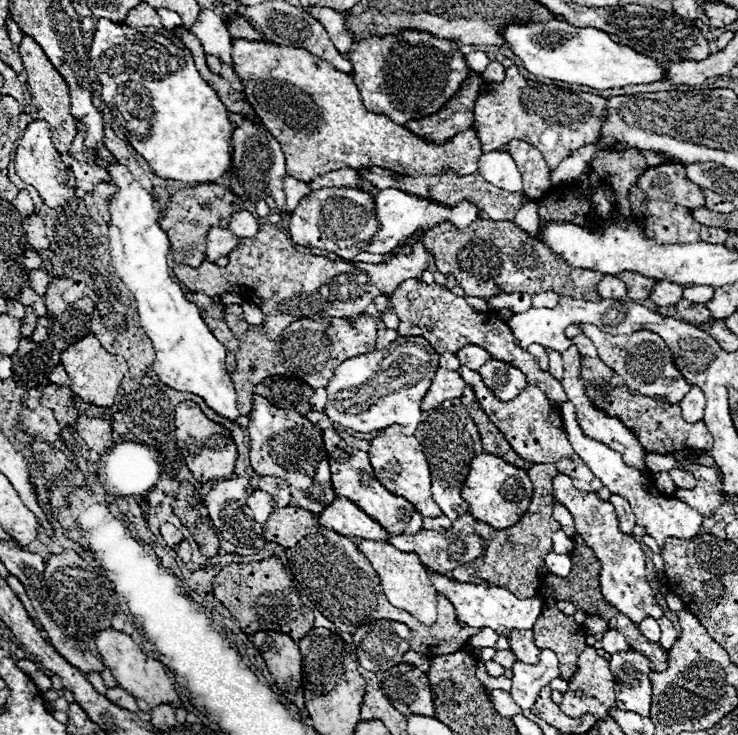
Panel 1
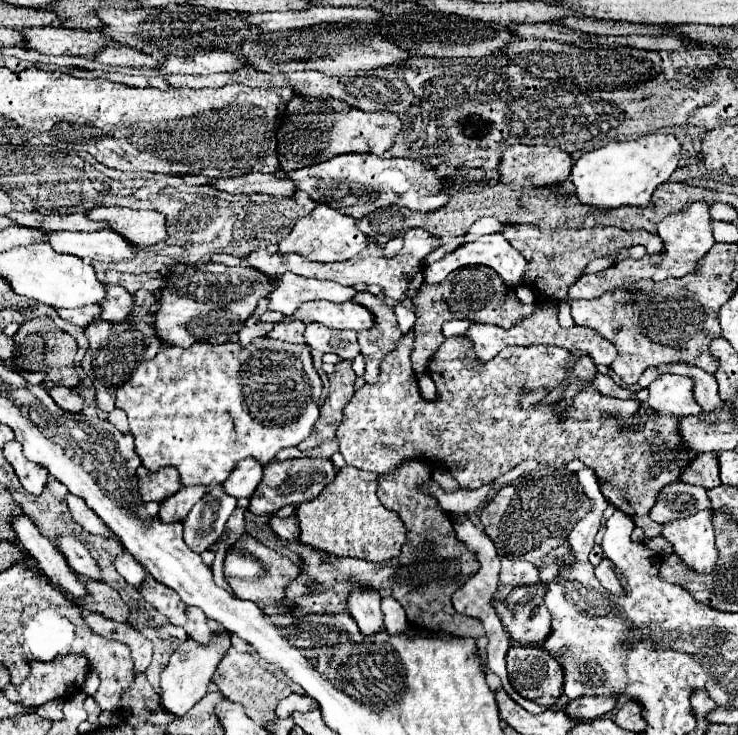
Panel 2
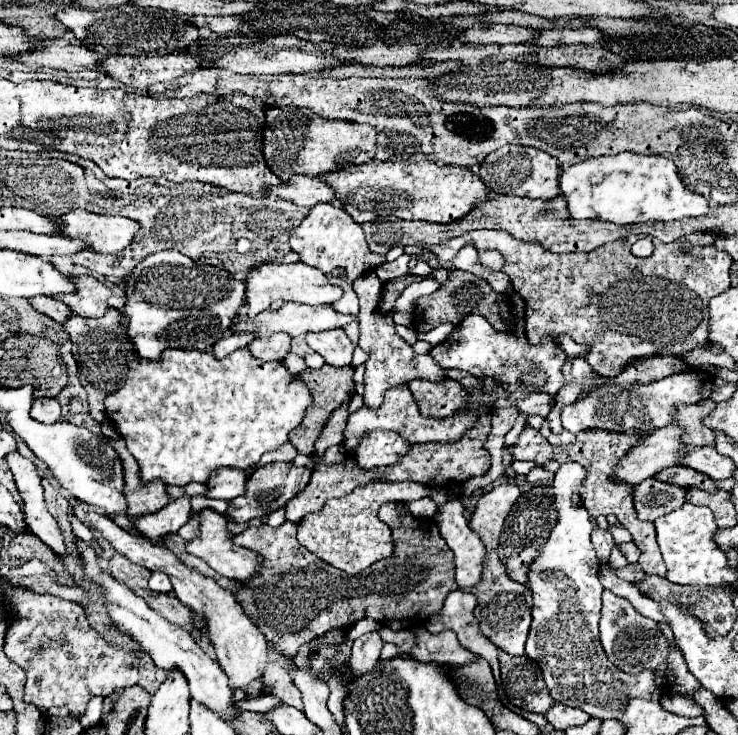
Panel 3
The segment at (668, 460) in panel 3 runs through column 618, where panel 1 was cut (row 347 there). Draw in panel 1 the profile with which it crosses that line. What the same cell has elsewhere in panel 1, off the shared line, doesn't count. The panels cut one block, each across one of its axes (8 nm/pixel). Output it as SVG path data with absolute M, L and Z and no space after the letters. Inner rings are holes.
M470 344L470 346L460 348L460 350L456 352L456 358L460 360L462 366L472 368L472 370L478 370L478 368L480 368L482 364L486 364L492 356L490 356L484 348L480 348L480 346L476 346L476 344Z

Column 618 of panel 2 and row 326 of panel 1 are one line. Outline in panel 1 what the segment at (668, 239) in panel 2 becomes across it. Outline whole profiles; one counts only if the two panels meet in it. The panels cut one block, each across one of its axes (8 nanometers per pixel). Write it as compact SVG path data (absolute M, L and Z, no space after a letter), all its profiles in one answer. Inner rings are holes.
M272 224L260 226L256 238L240 238L236 250L232 250L230 264L220 268L208 260L198 268L184 264L174 266L174 276L192 292L204 292L208 296L222 296L226 292L238 294L246 302L254 304L262 312L262 330L270 340L276 340L286 326L294 320L310 318L320 320L328 316L352 318L366 310L366 306L380 294L392 296L392 292L408 278L422 280L422 272L428 266L430 254L422 248L422 238L414 236L406 244L400 244L396 252L382 264L328 260L326 256L302 254L294 248L292 240Z

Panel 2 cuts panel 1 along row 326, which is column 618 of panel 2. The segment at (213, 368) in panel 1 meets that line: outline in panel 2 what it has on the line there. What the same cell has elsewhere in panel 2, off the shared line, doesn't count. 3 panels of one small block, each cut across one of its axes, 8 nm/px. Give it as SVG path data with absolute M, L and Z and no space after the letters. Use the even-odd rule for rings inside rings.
M650 134L632 142L610 142L598 150L582 154L572 166L570 180L576 186L578 200L590 208L648 208L652 192L668 182L680 158L680 142L672 134Z

